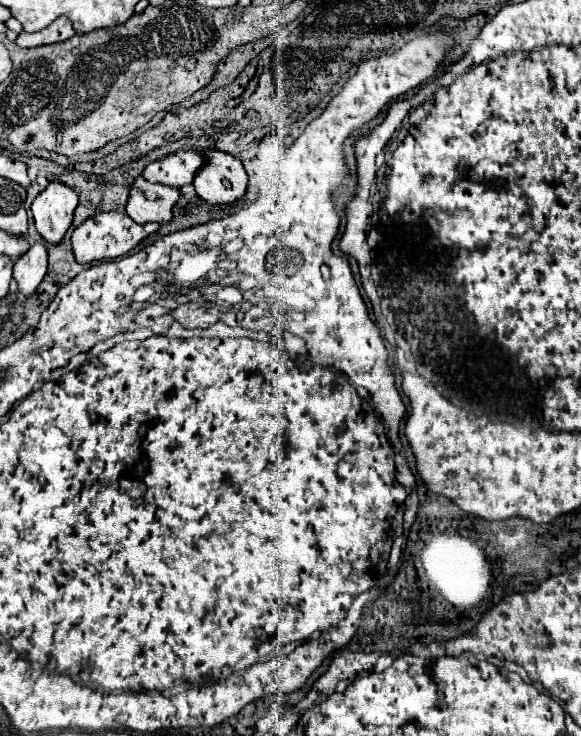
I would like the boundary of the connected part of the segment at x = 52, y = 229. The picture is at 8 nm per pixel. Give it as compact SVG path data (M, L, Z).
M50 182L32 202L36 230L46 242L58 244L72 224L74 208L78 206L76 192L64 182Z

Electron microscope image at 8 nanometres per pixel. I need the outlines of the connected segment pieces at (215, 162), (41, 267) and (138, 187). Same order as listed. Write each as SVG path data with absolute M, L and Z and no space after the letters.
M204 150L208 160L194 176L196 194L210 204L228 204L246 192L246 170L238 158L222 150Z
M32 244L24 256L14 262L14 280L24 296L34 294L48 270L48 252L44 244Z
M138 176L130 188L126 214L138 224L170 222L178 196L178 188L164 188L164 184L152 184Z

